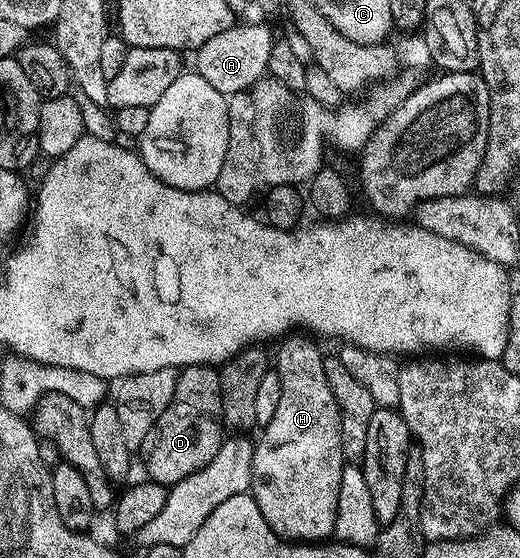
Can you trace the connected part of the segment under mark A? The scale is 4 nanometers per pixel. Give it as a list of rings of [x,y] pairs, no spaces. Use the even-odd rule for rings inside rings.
[[[234,24],[207,40],[195,52],[195,72],[226,96],[249,90],[268,73],[269,56],[276,42],[275,34],[263,24]]]

